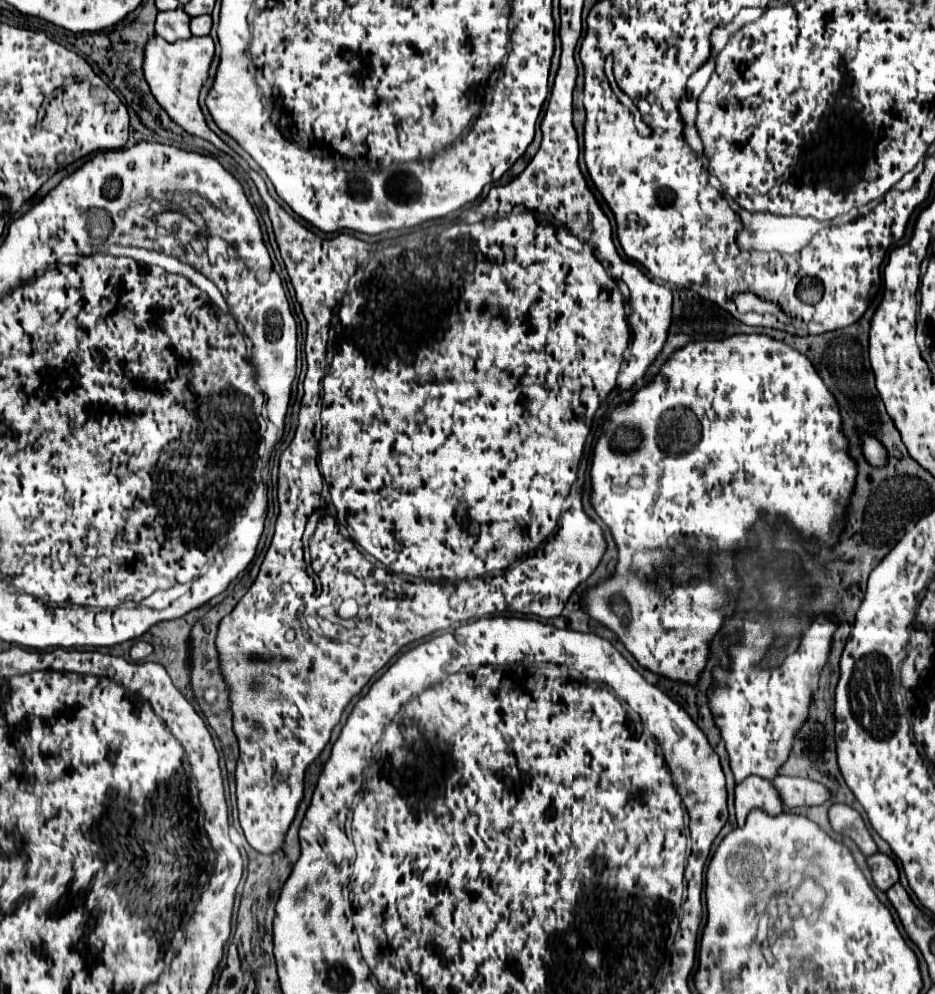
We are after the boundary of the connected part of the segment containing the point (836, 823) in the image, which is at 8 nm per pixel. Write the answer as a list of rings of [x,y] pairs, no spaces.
[[[834,804],[828,810],[828,820],[830,820],[832,830],[836,834],[848,836],[862,850],[864,856],[870,856],[870,854],[876,852],[876,844],[870,838],[862,816],[856,810],[852,810],[846,804]]]

